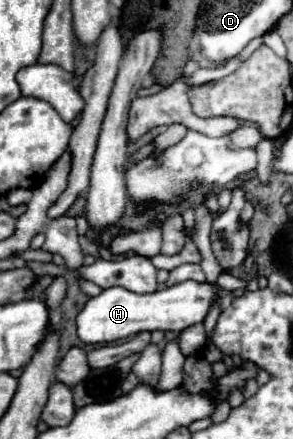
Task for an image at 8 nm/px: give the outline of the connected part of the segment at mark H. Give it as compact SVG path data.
M185 281L173 287L165 287L149 295L139 295L123 287L109 287L103 289L99 295L87 299L83 309L77 313L75 317L77 337L87 345L99 345L99 343L119 341L141 331L159 329L159 331L181 333L183 329L195 323L203 323L213 297L217 297L215 285L195 283L195 281Z

